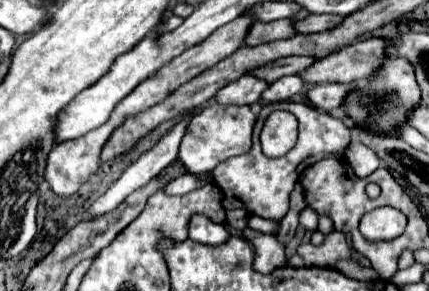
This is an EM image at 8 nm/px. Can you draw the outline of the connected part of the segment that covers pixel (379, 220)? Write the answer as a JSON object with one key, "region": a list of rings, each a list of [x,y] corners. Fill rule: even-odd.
{"region":[[[377,207],[363,215],[359,230],[369,241],[391,240],[405,231],[407,217],[393,207]]]}

